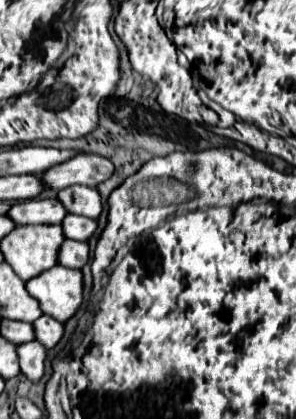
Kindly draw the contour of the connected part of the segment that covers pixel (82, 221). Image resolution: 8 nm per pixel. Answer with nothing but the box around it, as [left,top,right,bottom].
[62,214,98,242]

